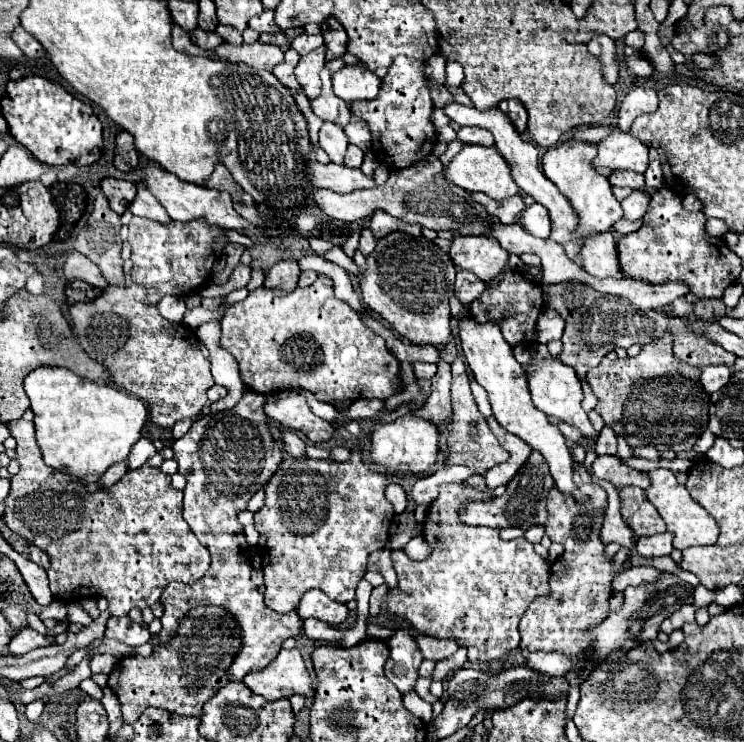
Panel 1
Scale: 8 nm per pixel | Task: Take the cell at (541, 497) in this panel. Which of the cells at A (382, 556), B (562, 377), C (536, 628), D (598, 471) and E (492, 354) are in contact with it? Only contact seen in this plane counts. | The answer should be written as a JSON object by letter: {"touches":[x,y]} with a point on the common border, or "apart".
{"A":"apart","B":"apart","C":{"touches":[546,506]},"D":"apart","E":{"touches":[547,465]}}

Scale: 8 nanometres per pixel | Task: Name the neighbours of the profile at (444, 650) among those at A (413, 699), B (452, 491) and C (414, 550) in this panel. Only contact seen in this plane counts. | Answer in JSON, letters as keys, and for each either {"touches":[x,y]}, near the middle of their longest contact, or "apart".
{"A":"apart","B":{"touches":[438,638]},"C":"apart"}

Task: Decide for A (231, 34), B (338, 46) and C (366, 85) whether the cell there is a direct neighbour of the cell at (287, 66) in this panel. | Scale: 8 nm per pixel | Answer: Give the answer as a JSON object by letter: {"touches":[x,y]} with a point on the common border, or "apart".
{"A":"apart","B":"apart","C":"apart"}

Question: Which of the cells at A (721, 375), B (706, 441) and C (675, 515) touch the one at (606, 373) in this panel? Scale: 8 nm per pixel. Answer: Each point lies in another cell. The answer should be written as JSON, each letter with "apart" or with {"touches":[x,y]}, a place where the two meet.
{"A":{"touches":[701,383]},"B":{"touches":[697,439]},"C":"apart"}

